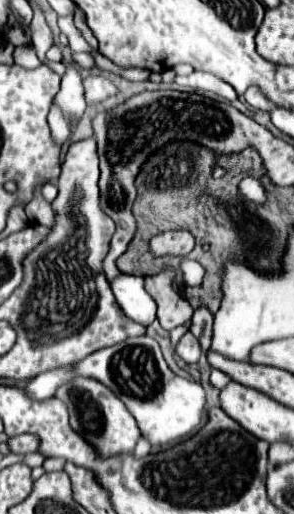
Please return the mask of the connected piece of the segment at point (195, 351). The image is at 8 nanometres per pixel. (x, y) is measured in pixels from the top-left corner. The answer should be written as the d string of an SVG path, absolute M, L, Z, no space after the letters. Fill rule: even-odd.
M190 331L178 341L178 345L176 345L176 355L178 355L182 361L186 361L186 363L196 363L198 357L202 355L200 343L198 343L198 339L196 339Z

